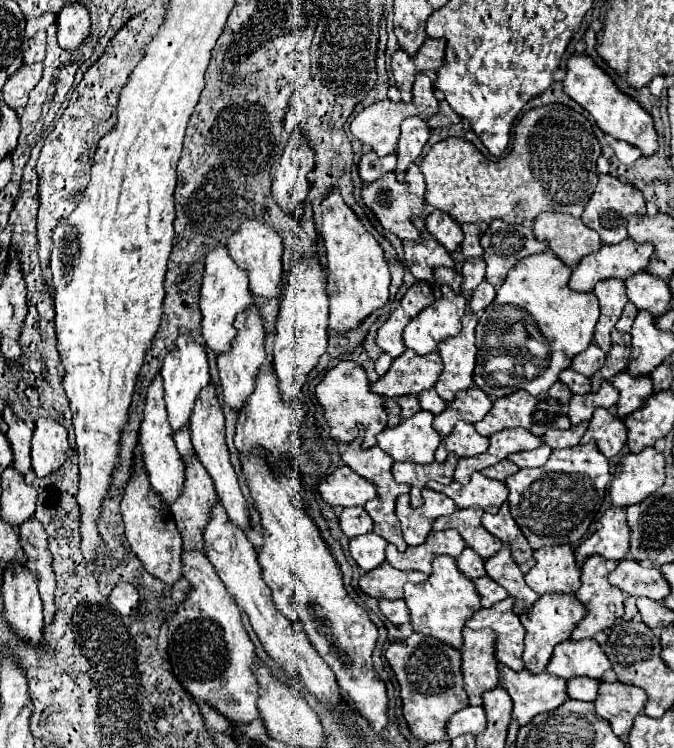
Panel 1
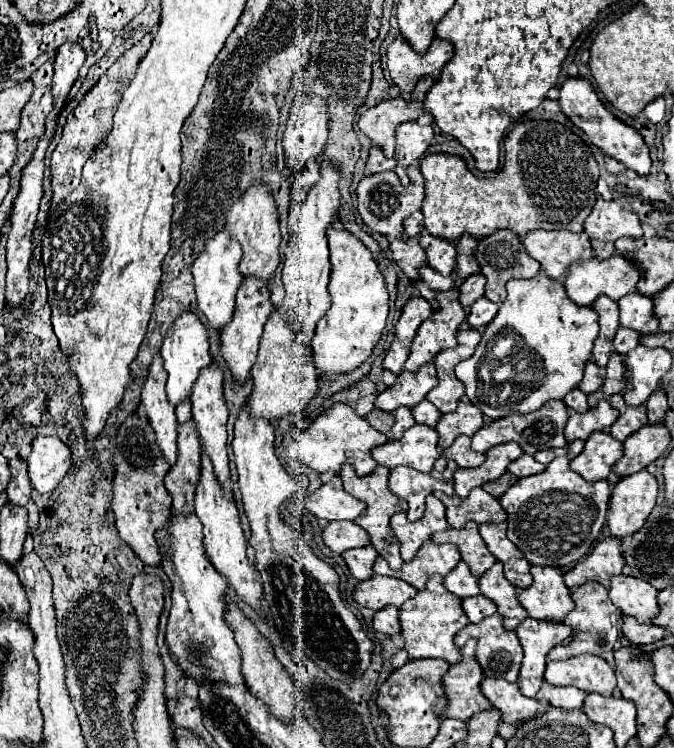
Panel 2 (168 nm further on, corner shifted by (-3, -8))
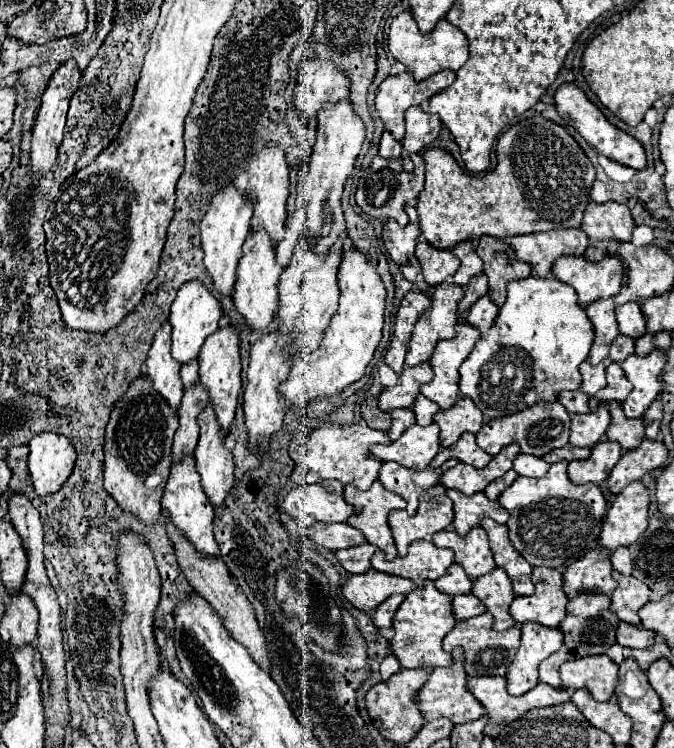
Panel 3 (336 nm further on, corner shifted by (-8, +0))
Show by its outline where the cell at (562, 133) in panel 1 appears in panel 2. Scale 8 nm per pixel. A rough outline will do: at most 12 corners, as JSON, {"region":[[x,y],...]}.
{"region":[[527,120],[499,176],[425,156],[425,232],[583,232],[599,166],[567,126]]}

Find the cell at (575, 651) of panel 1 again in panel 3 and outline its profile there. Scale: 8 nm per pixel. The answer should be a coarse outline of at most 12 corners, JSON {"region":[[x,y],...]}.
{"region":[[606,654],[564,662],[560,680],[612,698],[620,674]]}

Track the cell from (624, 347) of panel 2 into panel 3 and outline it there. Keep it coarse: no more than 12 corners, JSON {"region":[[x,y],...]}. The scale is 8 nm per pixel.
{"region":[[618,334],[610,358],[620,362],[634,352],[634,338]]}

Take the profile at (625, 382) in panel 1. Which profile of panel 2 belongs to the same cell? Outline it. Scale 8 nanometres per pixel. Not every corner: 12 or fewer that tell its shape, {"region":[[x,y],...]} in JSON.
{"region":[[621,394],[609,398],[619,418],[609,434],[625,442],[647,424],[645,406],[627,406]]}

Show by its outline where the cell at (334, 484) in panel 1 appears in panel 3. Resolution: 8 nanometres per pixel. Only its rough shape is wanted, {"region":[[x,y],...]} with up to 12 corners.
{"region":[[338,480],[296,486],[282,506],[294,518],[346,522],[354,506]]}

